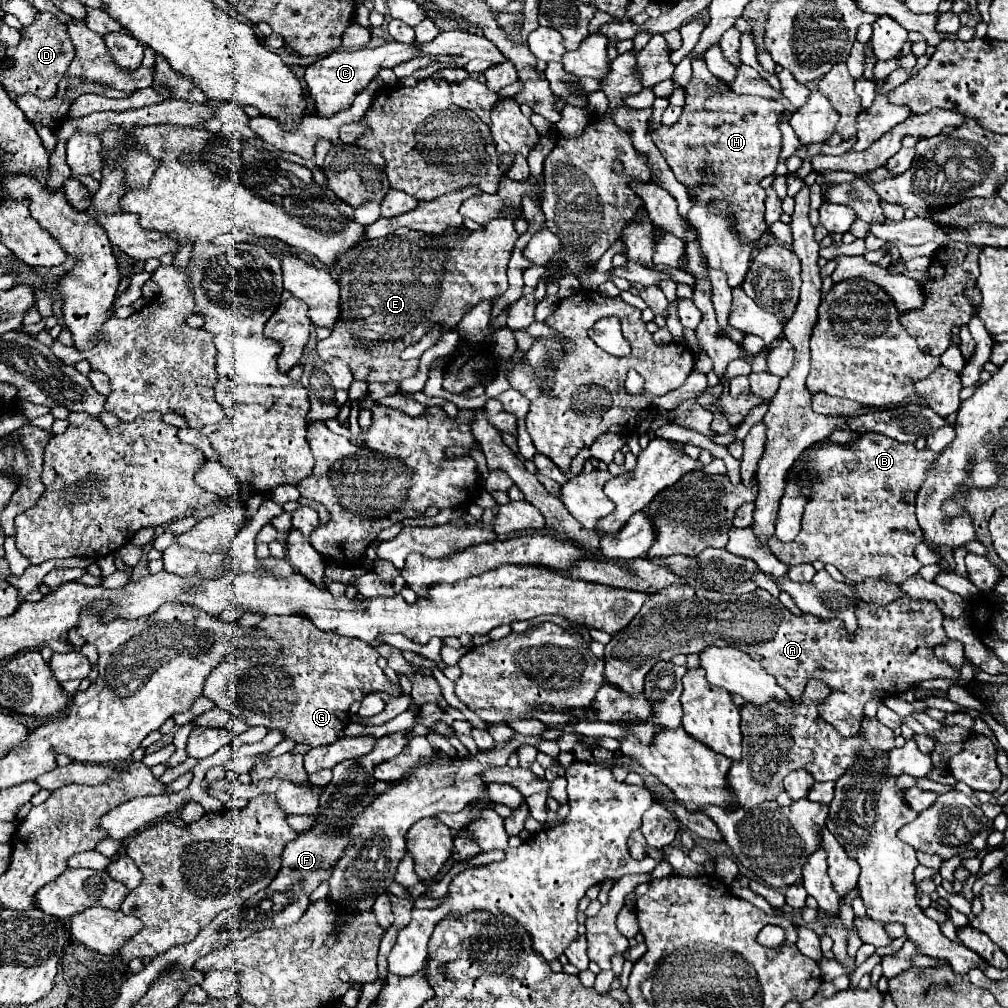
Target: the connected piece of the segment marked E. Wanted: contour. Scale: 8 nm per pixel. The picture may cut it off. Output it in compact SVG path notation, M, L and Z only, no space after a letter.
M500 216L484 226L478 232L446 232L446 236L426 236L424 232L408 232L402 236L386 236L364 240L358 244L354 252L348 252L338 260L336 272L340 274L342 288L342 320L338 320L338 328L316 344L316 352L322 360L342 358L350 360L352 354L358 354L362 364L380 376L380 382L410 378L418 370L418 360L402 360L400 352L416 344L438 320L446 320L446 330L454 330L462 316L476 306L480 300L498 298L508 288L506 268L512 256L512 250L518 240L518 232L514 230L514 216Z

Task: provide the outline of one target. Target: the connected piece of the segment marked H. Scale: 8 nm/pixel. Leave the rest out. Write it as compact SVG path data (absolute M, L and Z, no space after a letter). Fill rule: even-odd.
M704 60L692 62L694 74L692 82L684 88L685 104L684 112L680 120L672 126L660 126L652 132L652 140L666 158L668 166L676 174L676 180L686 186L692 202L712 208L724 218L732 218L732 228L740 236L742 244L756 242L764 230L764 202L766 202L766 190L760 186L760 180L770 176L776 170L778 154L780 154L780 118L786 112L788 100L766 100L758 96L738 96L730 90L730 86L716 76L710 74ZM706 176L714 176L710 184L702 186L702 180Z

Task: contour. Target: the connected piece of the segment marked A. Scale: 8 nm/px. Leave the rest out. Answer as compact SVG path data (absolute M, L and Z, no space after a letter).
M668 586L660 592L650 594L644 602L642 610L634 620L604 648L604 678L608 684L614 684L618 690L634 696L644 690L644 678L650 668L658 660L672 660L678 654L698 654L702 648L710 644L732 646L746 654L760 654L762 668L766 674L776 678L776 684L786 690L792 698L802 698L804 686L808 680L822 680L832 688L830 698L818 706L820 718L832 724L842 736L858 734L860 722L864 718L864 704L870 700L884 700L890 696L900 696L902 692L914 690L924 680L946 678L952 680L954 686L960 686L960 670L952 668L948 662L938 660L934 656L934 648L946 644L946 632L942 628L942 612L934 602L916 600L910 596L896 598L894 602L880 606L860 601L856 604L855 615L859 621L858 630L850 634L842 620L820 620L816 616L804 614L794 616L786 610L778 598L770 598L770 594L762 588L750 594L722 594L706 588L690 588L690 586Z

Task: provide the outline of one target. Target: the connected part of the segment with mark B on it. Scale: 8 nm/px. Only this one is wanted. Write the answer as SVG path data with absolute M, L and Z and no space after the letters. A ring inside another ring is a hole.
M866 432L854 438L850 444L818 442L798 456L790 466L788 474L800 478L800 490L808 496L806 510L802 516L802 530L792 542L780 542L770 538L768 546L772 554L786 566L796 566L802 562L824 562L836 566L846 582L858 584L864 578L886 578L896 584L906 582L914 576L924 564L914 556L914 546L922 540L922 530L916 520L916 494L920 490L920 480L926 476L938 454L932 450L918 450L914 444L898 444L888 436L878 432ZM810 476L818 476L820 482L810 482Z

